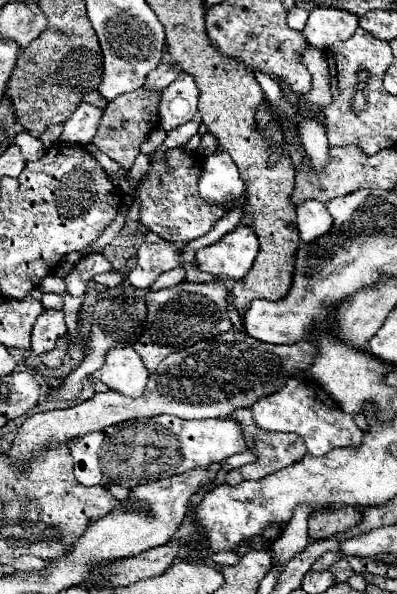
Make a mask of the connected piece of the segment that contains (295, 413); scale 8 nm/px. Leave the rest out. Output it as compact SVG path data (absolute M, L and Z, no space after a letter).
M289 378L285 388L265 396L263 400L251 406L255 424L265 432L293 432L303 438L307 450L313 456L323 456L339 446L357 446L361 442L361 430L355 424L353 416L337 408L335 400L315 384L303 384L297 378Z

